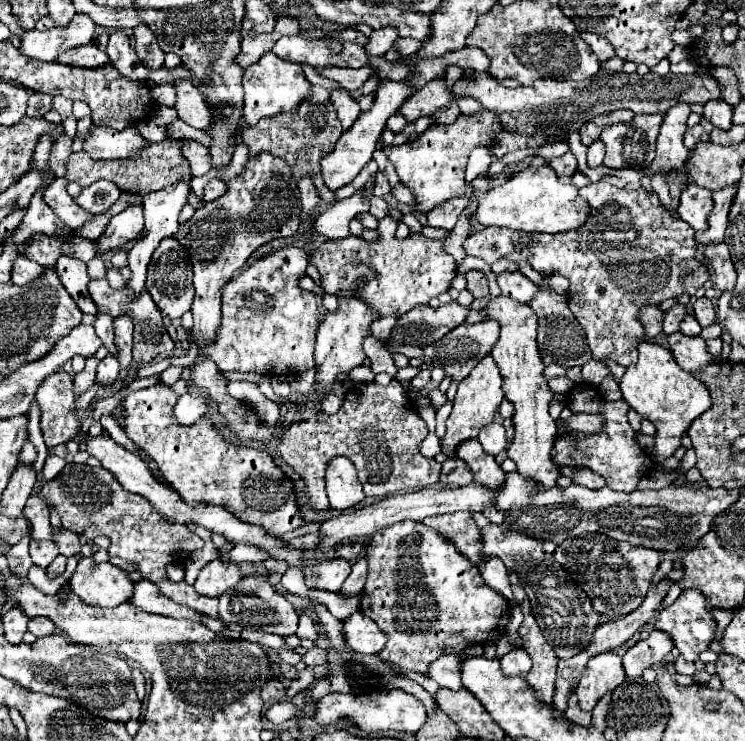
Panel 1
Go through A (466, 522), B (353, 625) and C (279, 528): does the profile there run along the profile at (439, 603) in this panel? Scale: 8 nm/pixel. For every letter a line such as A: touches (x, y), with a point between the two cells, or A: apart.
A: touches (452, 544)
B: touches (377, 627)
C: apart

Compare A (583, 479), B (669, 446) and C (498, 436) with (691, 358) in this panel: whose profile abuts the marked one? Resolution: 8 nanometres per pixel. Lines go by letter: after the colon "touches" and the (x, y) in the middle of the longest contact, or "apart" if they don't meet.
A: apart
B: touches (679, 364)
C: apart

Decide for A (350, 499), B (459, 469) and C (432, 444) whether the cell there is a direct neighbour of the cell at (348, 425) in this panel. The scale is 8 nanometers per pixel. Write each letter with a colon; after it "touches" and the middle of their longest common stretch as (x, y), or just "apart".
A: touches (356, 474)
B: touches (440, 472)
C: touches (421, 452)

